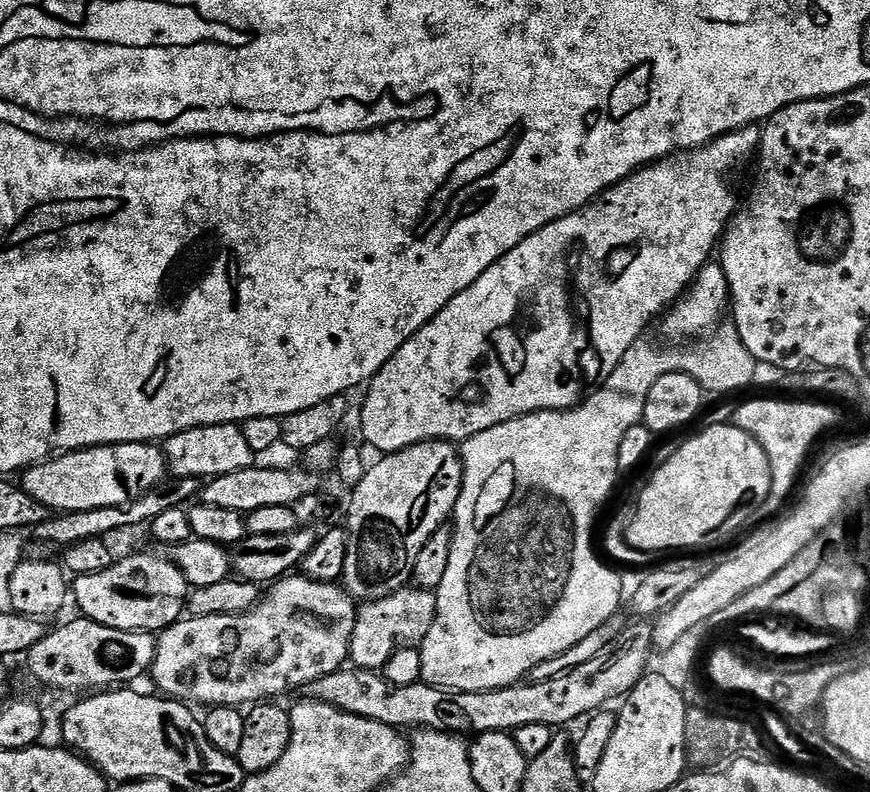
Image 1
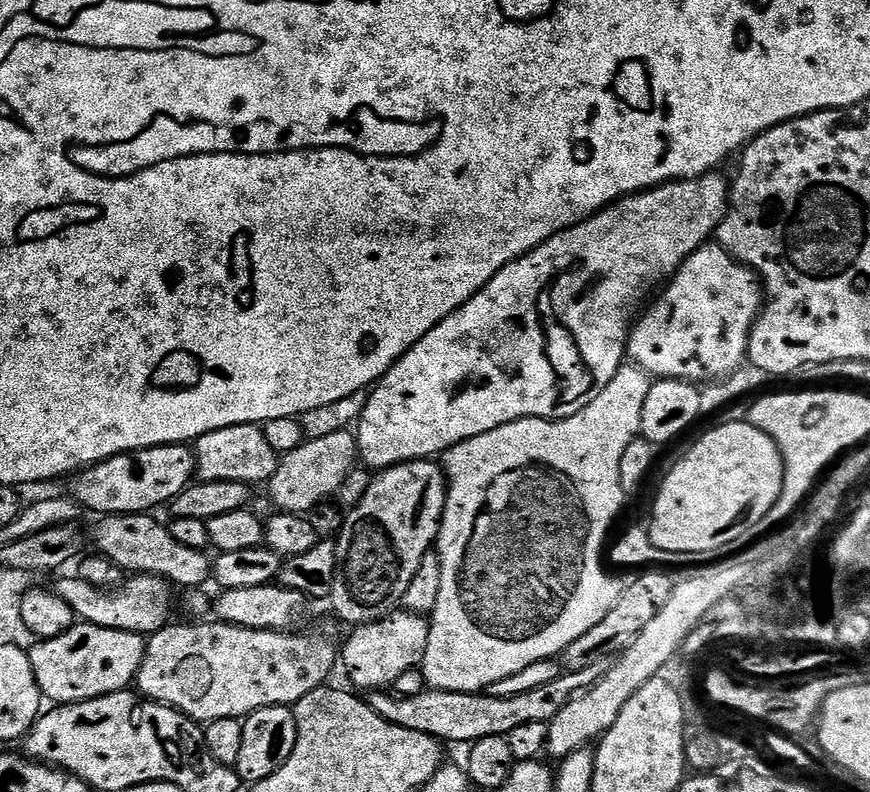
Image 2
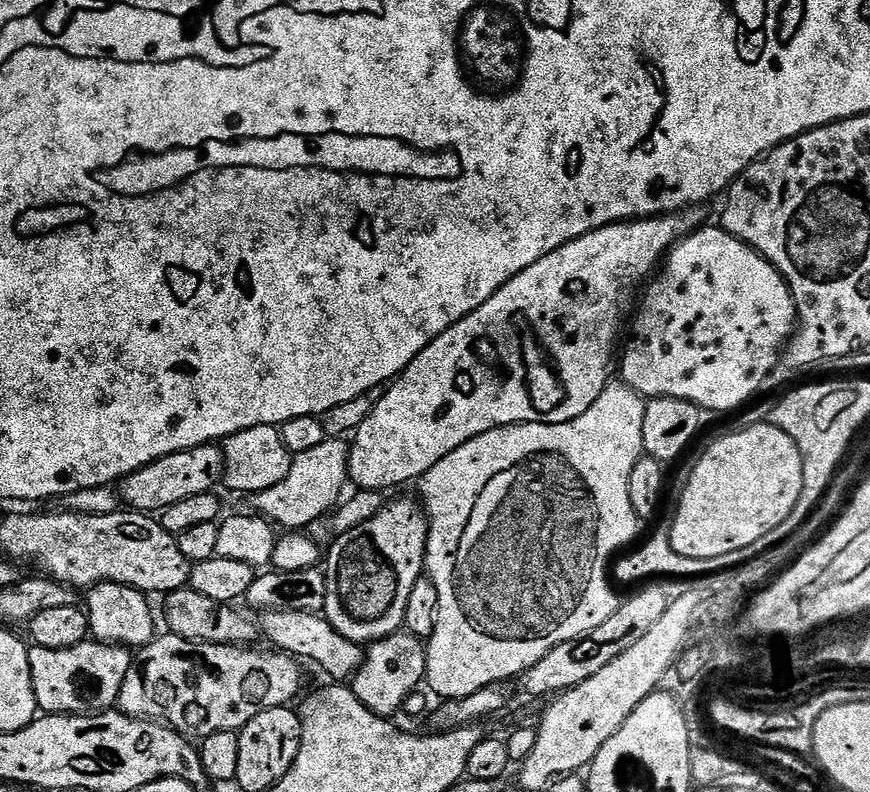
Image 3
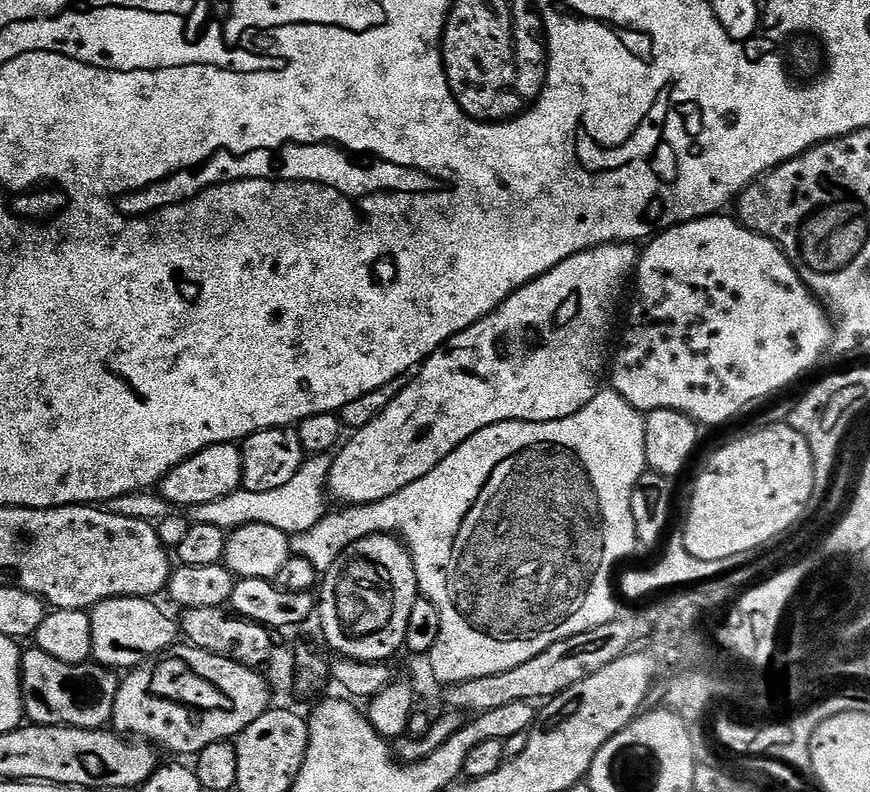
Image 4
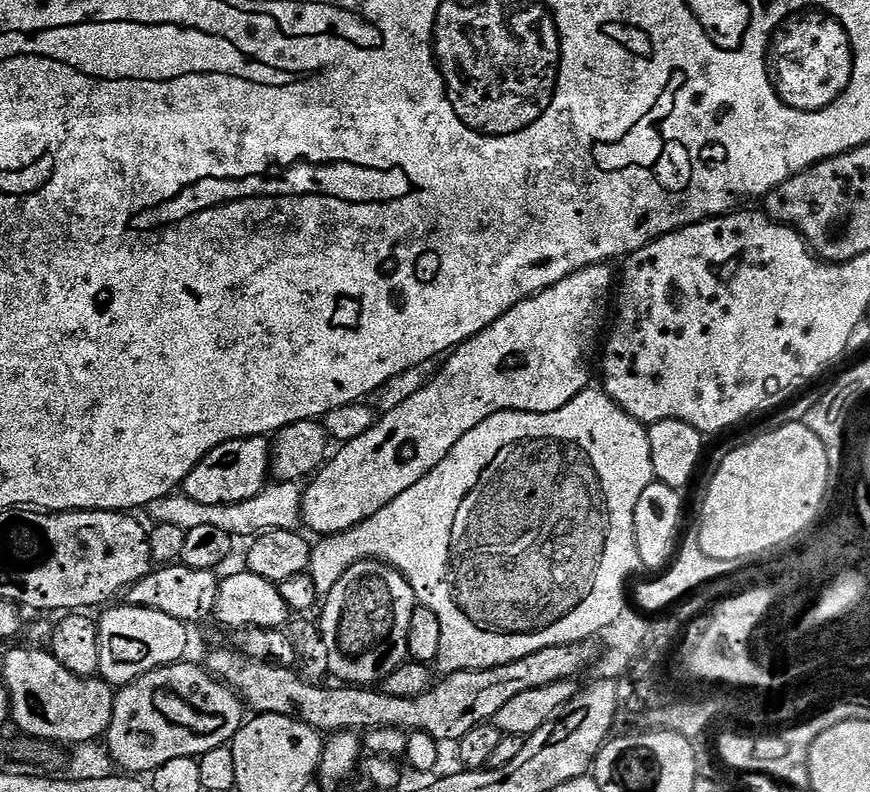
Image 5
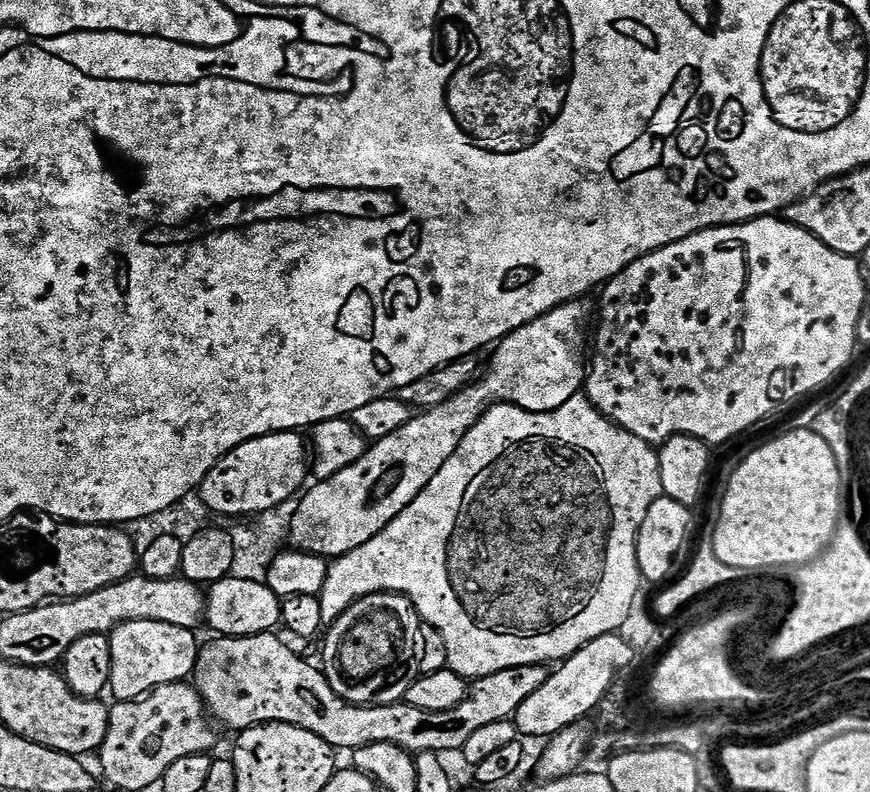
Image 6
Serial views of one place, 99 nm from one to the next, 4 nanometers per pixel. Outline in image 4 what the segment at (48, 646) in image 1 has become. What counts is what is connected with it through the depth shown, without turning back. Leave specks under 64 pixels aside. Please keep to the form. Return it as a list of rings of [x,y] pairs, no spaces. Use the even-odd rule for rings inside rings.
[[[38,647],[31,651],[25,651],[22,656],[22,683],[24,715],[32,724],[100,730],[111,721],[121,682],[121,677],[113,669],[95,662],[58,662],[58,658],[50,658],[50,654]]]

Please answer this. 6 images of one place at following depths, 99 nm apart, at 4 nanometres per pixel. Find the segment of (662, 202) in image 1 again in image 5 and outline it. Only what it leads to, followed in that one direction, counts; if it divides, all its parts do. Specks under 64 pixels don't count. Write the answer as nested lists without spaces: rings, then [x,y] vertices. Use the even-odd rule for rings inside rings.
[[[608,264],[583,268],[542,290],[537,296],[518,302],[518,306],[502,314],[498,322],[455,349],[443,361],[445,364],[439,365],[428,384],[418,390],[418,394],[406,398],[406,402],[395,410],[383,413],[372,428],[362,434],[362,438],[339,445],[335,449],[336,457],[334,452],[303,489],[303,527],[308,527],[309,533],[317,532],[315,535],[320,538],[350,530],[366,522],[366,518],[378,514],[382,506],[394,502],[398,494],[410,490],[414,482],[430,474],[430,470],[434,470],[434,466],[438,466],[438,462],[454,450],[457,442],[470,434],[474,426],[486,422],[486,418],[499,412],[553,412],[569,404],[590,384],[588,359],[596,348],[604,315],[607,312],[609,315],[610,297],[614,292],[614,276],[612,280],[610,269]]]

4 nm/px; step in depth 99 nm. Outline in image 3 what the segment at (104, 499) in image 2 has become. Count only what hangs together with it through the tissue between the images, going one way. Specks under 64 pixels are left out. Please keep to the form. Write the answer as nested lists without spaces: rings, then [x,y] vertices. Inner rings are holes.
[[[215,443],[200,444],[197,448],[182,450],[170,454],[166,458],[158,458],[154,463],[139,468],[124,480],[119,481],[118,495],[129,509],[145,514],[159,514],[164,509],[174,506],[174,502],[182,502],[185,498],[194,498],[194,494],[206,494],[213,491],[221,483],[224,474],[224,454]]]

